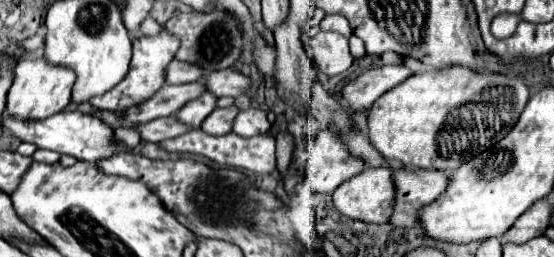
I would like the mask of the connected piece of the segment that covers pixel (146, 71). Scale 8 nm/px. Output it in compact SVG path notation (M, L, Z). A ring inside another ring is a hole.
M165 28L161 30L161 34L157 34L153 38L141 36L141 40L133 42L133 58L131 58L127 76L109 92L105 92L101 96L93 96L89 100L89 104L99 110L125 110L129 106L135 106L135 104L147 100L147 96L153 96L163 86L163 68L173 60L177 48L179 48L179 40L175 40L175 36L171 36Z

